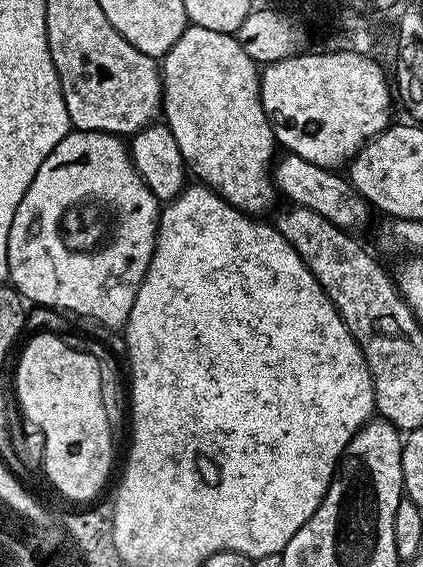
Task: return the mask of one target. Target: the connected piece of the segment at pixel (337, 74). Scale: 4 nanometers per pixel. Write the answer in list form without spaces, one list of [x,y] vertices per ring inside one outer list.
[[[352,51],[310,53],[294,54],[279,62],[271,62],[261,71],[262,107],[274,130],[274,141],[283,151],[296,156],[304,156],[304,160],[312,164],[320,164],[333,171],[335,168],[345,167],[362,151],[363,146],[371,138],[375,138],[377,134],[382,133],[387,126],[391,125],[392,86],[388,81],[387,72],[385,74],[373,62],[373,57],[353,54]]]

